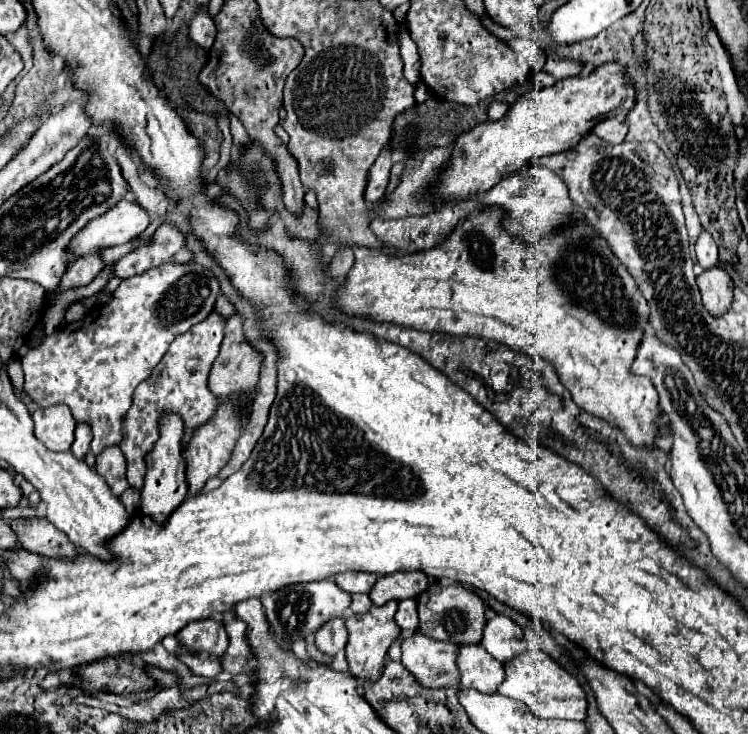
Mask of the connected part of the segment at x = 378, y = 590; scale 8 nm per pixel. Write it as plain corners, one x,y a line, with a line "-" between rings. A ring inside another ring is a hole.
394,572
388,576
380,576
370,590
370,598
374,604
382,606
388,600
404,600
416,598
426,590
426,574
422,572

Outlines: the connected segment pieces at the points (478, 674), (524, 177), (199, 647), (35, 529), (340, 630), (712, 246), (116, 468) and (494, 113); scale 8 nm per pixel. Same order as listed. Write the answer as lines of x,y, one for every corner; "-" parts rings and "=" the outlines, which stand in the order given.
482,644
458,646
456,658
460,670
462,688
476,688
480,692
496,692
496,686
504,678
502,662
486,652
=
526,164
508,178
500,180
490,190
490,196
486,198
484,204
486,206
496,204
504,208
506,230
510,230
510,234
518,238
524,238
526,242
538,242
538,238
552,234
552,230
562,226
562,218
568,218
570,210
574,210
562,178
558,178
558,174
554,174
550,168
538,168
536,164
=
210,618
190,622
176,636
178,636
180,644
194,654
208,652
210,656
222,656
228,648
228,634
226,634
224,626
=
18,518
10,520
10,528
18,536
18,546
46,558
76,556
74,544
58,528
50,526
46,518
=
332,618
328,624
316,630
316,646
320,652
334,656
336,652
344,650
348,640
348,632
344,626
344,618
=
702,230
700,236
698,236
698,240
696,240
696,256
698,256
698,262
700,262
702,268
718,264
716,242
712,240
712,236
706,230
=
108,446
96,456
96,472
106,478
110,490
114,490
116,496
128,488
126,458
118,446
=
492,102
487,109
488,118
490,120
499,120
506,114
508,108
509,105
504,102

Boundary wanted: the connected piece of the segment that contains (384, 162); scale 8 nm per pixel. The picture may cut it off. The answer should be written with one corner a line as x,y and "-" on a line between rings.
386,146
382,150
382,154
378,156
378,160
374,162
374,166
370,168
370,178
368,178
368,188
366,188
366,200
368,202
376,202
386,194
390,168
392,168
392,152

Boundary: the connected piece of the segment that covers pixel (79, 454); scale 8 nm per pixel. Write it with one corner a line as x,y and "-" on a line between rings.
78,424
76,426
76,438
72,444
72,454
80,460
84,460
84,456
90,452
90,428
86,424

